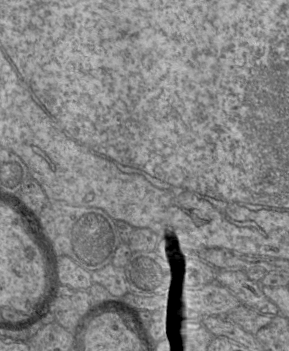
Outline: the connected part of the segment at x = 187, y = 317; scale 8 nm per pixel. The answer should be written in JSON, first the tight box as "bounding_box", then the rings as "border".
{"bounding_box":[170,282,240,322],"border":[[[211,282],[198,288],[177,288],[170,311],[177,322],[196,322],[209,316],[226,316],[240,306],[226,287]]]}

